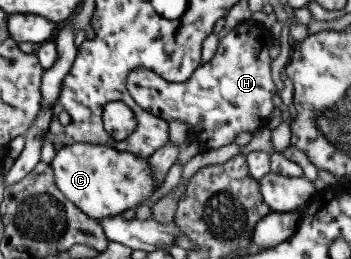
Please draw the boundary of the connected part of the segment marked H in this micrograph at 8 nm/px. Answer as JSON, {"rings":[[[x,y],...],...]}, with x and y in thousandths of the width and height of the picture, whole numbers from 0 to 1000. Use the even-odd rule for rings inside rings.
{"rings":[[[709,97],[704,127],[675,120],[647,124],[621,162],[618,205],[593,243],[567,255],[544,297],[521,320],[487,320],[464,293],[410,259],[387,259],[362,293],[356,347],[385,386],[402,421],[427,432],[442,452],[473,471],[513,459],[538,475],[536,514],[561,529],[561,560],[573,587],[601,575],[624,575],[635,560],[652,560],[670,544],[675,521],[709,506],[724,517],[761,490],[783,421],[778,367],[792,359],[789,336],[772,301],[772,243],[766,185],[781,166],[781,147],[766,112],[749,112],[749,97]]]}

